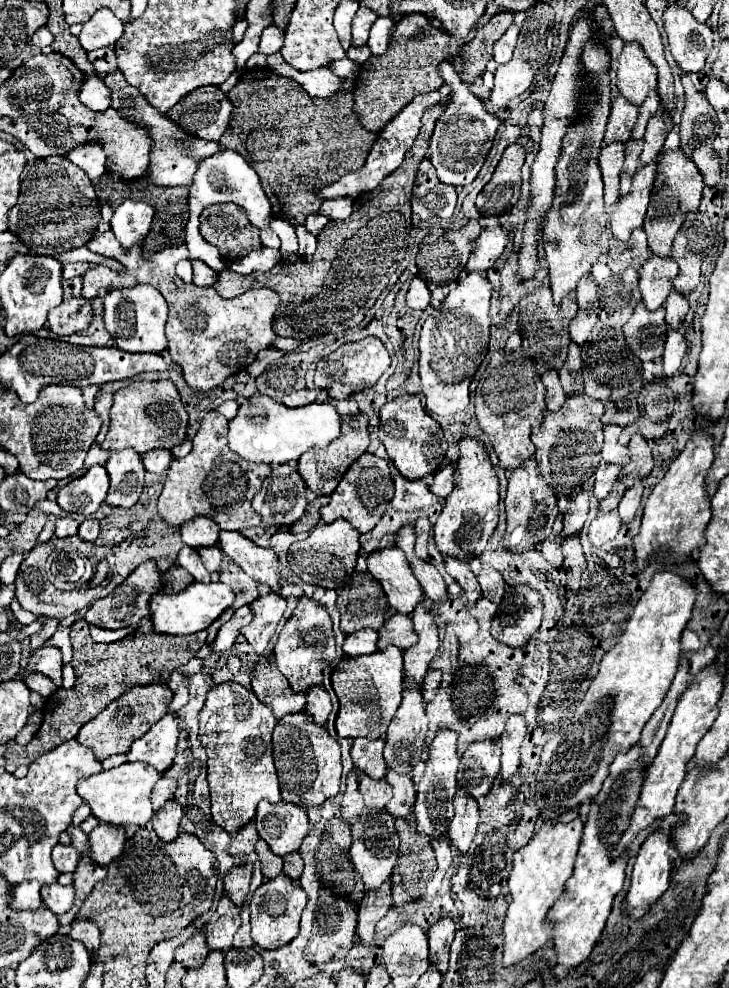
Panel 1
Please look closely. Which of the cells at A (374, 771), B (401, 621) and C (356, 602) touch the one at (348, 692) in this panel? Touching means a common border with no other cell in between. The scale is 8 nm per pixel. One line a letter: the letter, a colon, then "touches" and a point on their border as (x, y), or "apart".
A: touches (368, 738)
B: touches (391, 645)
C: apart

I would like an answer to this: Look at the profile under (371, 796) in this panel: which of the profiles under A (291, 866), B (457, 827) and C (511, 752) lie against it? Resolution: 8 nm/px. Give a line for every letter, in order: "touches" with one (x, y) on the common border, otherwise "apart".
A: apart
B: apart
C: apart

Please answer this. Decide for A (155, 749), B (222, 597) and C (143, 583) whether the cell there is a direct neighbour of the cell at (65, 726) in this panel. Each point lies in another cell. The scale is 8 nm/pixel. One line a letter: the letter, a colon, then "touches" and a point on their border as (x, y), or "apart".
A: apart
B: touches (172, 633)
C: touches (142, 619)

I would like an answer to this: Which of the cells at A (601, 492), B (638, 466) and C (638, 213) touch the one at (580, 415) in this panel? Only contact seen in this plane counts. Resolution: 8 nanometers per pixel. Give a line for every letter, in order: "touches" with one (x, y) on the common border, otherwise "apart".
A: touches (596, 468)
B: apart
C: apart

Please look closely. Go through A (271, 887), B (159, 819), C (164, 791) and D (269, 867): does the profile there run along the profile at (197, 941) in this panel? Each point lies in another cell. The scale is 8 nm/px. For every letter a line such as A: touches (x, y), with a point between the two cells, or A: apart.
A: apart
B: apart
C: apart
D: apart

